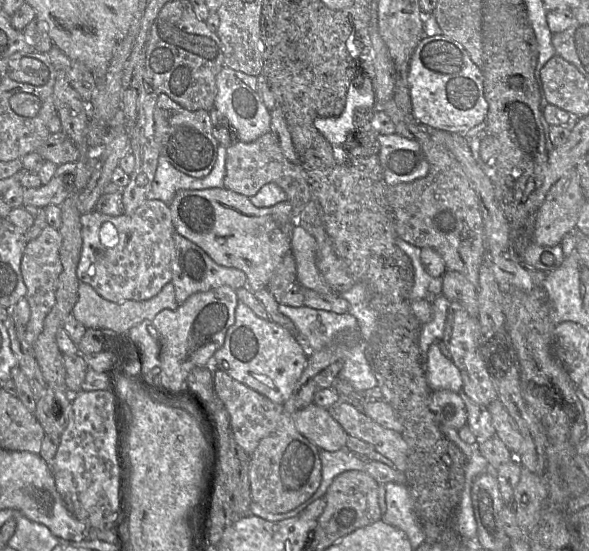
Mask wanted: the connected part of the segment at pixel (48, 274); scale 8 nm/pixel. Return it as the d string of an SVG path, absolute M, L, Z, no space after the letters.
M47 226L37 238L27 242L22 255L20 269L27 288L25 298L30 306L30 319L25 326L25 340L30 350L42 332L45 317L56 302L57 279L62 272L59 257L61 244L62 237L59 230Z

